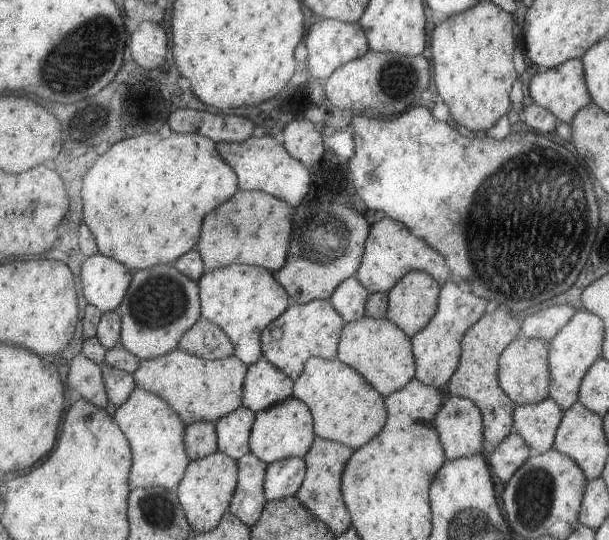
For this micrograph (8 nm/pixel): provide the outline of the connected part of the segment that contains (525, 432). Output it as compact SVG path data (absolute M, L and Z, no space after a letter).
M549 397L540 403L515 405L512 412L513 432L523 439L528 448L543 454L553 447L562 416L561 407Z

